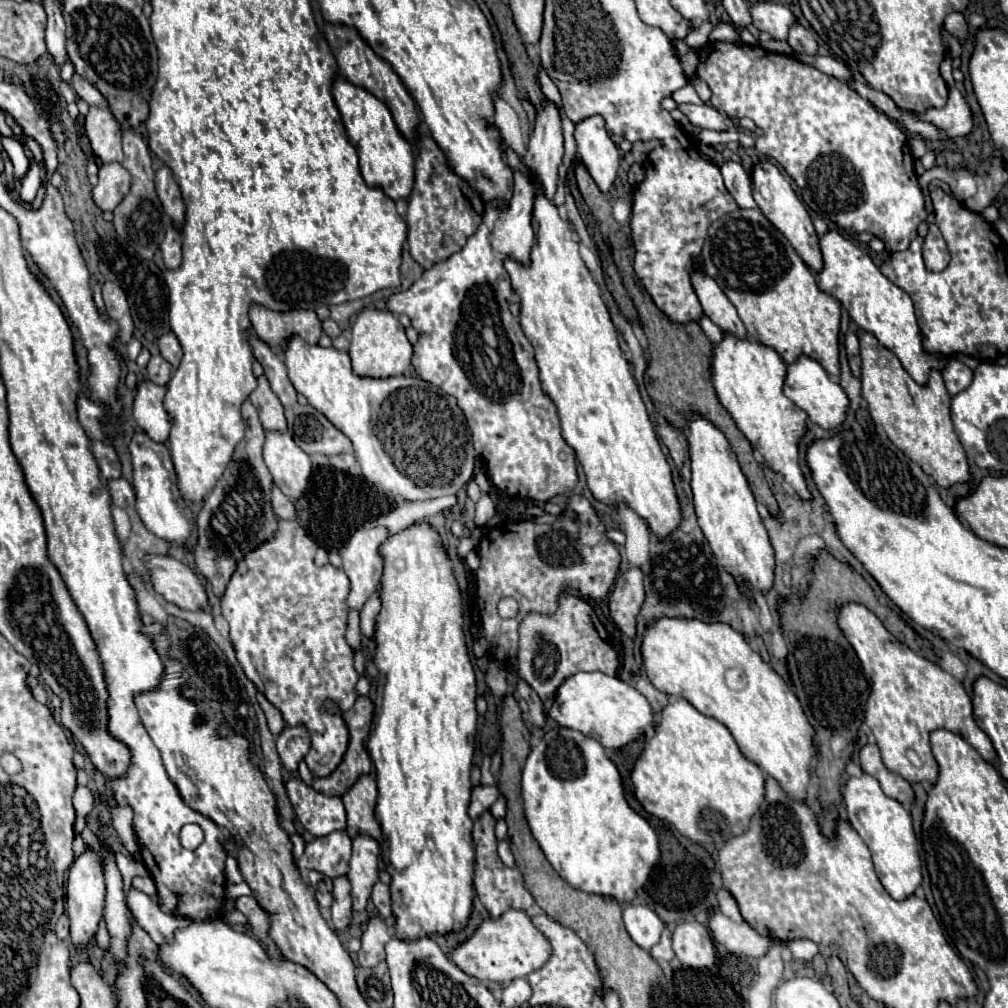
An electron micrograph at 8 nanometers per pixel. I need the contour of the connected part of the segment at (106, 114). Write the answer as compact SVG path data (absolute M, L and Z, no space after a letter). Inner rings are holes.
M91 106L85 122L87 136L91 140L93 152L107 162L123 162L123 150L121 150L121 126L111 114L109 108Z

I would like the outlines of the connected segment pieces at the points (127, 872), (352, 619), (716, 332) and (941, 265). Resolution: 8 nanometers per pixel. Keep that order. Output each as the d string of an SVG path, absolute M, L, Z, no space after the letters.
M116 853L116 864L123 876L124 883L124 892L127 896L127 893L132 886L132 879L134 876L150 876L149 871L145 868L145 864L143 862L135 862L129 856L123 853Z
M349 610L349 618L347 618L347 632L345 632L345 638L349 642L349 646L353 650L359 650L359 640L361 640L361 634L359 634L359 612L355 610Z
M703 316L703 318L701 318L699 326L703 328L705 336L707 336L707 338L709 338L713 344L719 344L719 342L723 340L723 332L721 332L721 330L719 330L719 328L717 328L717 326L715 326L715 324L713 324L713 322L707 318L707 316Z
M931 224L931 230L925 236L925 266L931 272L941 272L947 268L949 262L949 250L945 246L945 240L935 224Z

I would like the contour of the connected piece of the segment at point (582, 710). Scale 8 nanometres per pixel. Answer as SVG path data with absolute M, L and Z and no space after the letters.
M579 672L567 678L557 690L557 698L553 702L549 716L565 728L595 738L607 750L623 748L629 742L645 736L647 730L655 726L653 710L643 694L639 694L633 686L625 684L619 678L611 678L599 672Z

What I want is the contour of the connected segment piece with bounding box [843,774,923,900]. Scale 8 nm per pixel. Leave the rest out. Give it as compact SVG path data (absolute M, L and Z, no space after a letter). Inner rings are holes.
M863 774L861 778L849 778L843 788L843 798L847 806L847 818L871 850L877 876L883 882L885 890L895 900L905 900L913 896L915 890L921 886L923 872L909 810L905 810L903 804L899 804L897 800L885 796L879 782L869 774Z

